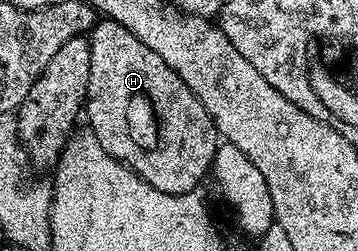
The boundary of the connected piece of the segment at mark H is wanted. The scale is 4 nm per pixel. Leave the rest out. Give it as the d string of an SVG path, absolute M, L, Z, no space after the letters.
M106 17L94 19L89 34L91 50L91 72L88 75L85 106L97 104L97 110L111 110L123 118L123 146L121 154L111 154L121 164L127 165L141 180L161 193L183 196L198 189L197 185L208 175L213 165L214 155L220 143L220 136L214 120L203 109L200 97L183 82L170 64L163 61L157 52L151 50L131 29Z

